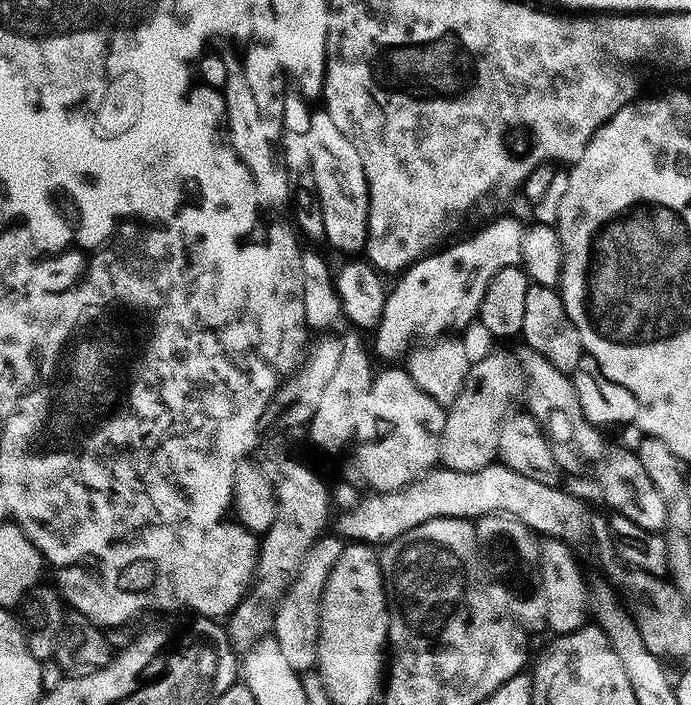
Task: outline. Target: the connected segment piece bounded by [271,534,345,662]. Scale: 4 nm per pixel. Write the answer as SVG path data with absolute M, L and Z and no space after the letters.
M335 534L321 535L302 562L294 582L274 609L271 635L276 637L286 662L316 662L320 637L320 611L330 574L340 560L345 541Z

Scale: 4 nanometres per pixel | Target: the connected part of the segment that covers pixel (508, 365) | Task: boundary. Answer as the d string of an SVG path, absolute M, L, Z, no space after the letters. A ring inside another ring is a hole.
M515 355L486 356L471 363L460 392L446 412L440 450L442 466L460 470L459 473L465 476L471 471L480 471L499 459L505 433L510 430L510 424L514 421L515 410L512 406L514 398L526 388L525 381L518 377L519 372L519 359ZM457 428L464 431L458 440L462 445L458 450L462 460L457 460L458 456L454 450L454 435L458 432Z

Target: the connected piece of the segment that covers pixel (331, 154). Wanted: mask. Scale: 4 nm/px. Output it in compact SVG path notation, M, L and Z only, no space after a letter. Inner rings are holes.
M317 110L309 118L304 140L310 166L314 170L316 193L322 202L326 244L340 252L352 252L348 254L363 253L368 229L368 187L366 174L362 170L362 158L358 158L354 142L350 142L350 138L346 138L334 122L330 122L330 114L323 110Z

